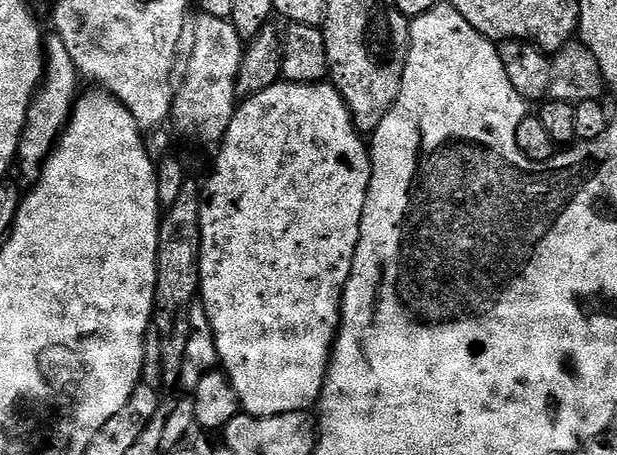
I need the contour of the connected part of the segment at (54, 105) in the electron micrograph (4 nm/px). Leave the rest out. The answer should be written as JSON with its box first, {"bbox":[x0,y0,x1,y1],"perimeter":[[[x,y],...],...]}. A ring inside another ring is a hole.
{"bbox":[16,34,82,185],"perimeter":[[[55,34],[49,35],[46,40],[46,59],[44,61],[44,79],[32,98],[32,105],[28,107],[24,129],[20,135],[20,145],[16,151],[20,176],[28,183],[35,185],[40,178],[44,161],[52,154],[61,132],[72,119],[72,110],[76,107],[78,91],[76,87],[82,84],[82,77],[76,71],[73,59],[66,51],[66,44]]]}

